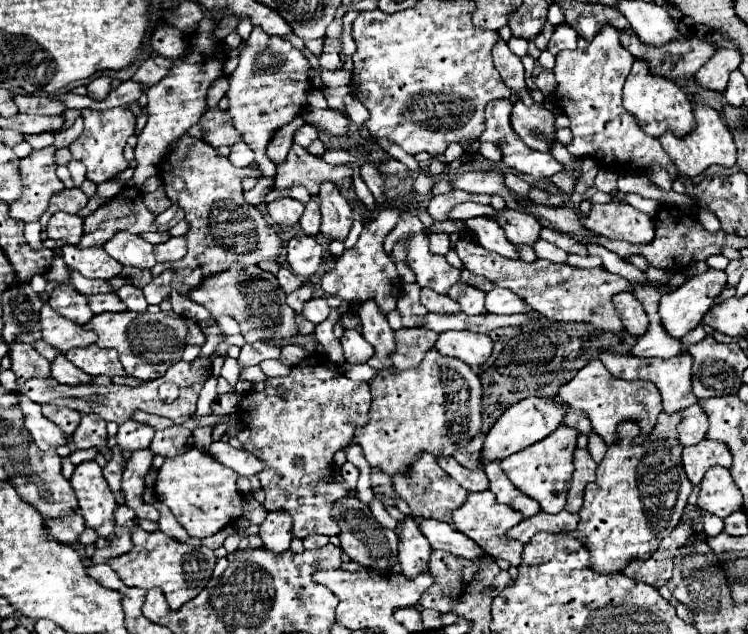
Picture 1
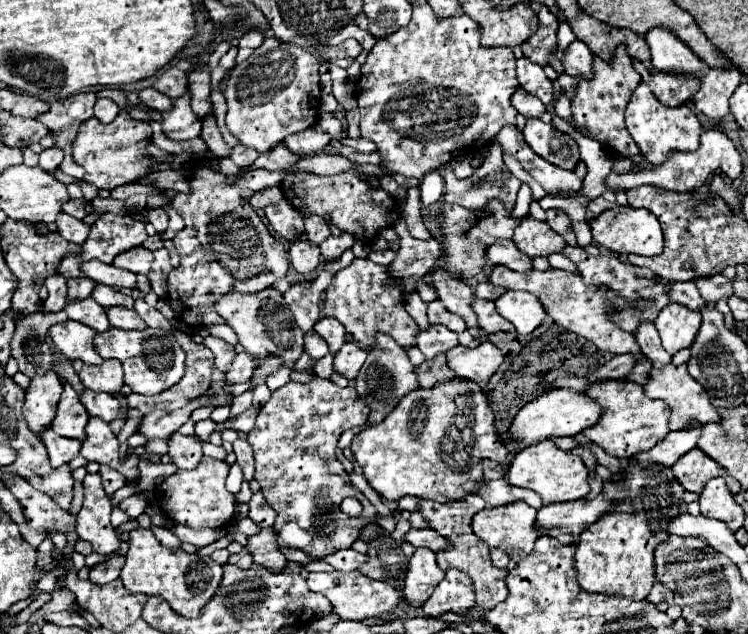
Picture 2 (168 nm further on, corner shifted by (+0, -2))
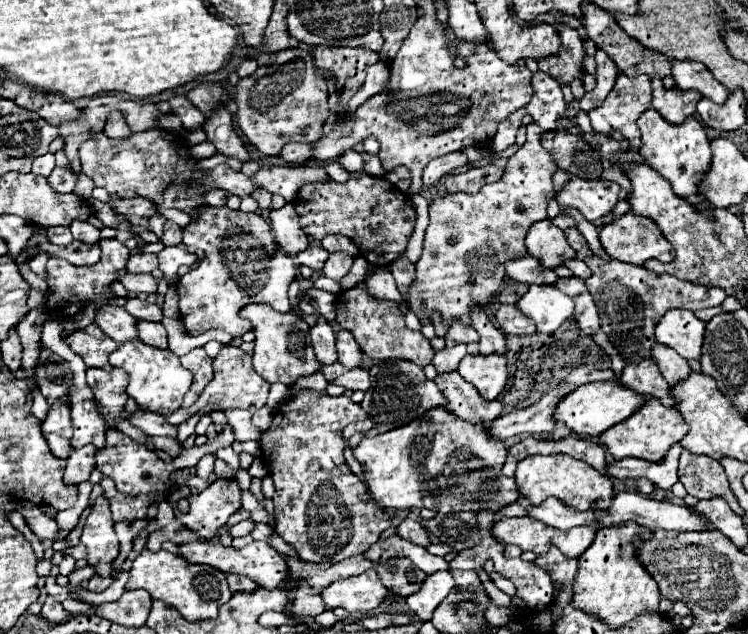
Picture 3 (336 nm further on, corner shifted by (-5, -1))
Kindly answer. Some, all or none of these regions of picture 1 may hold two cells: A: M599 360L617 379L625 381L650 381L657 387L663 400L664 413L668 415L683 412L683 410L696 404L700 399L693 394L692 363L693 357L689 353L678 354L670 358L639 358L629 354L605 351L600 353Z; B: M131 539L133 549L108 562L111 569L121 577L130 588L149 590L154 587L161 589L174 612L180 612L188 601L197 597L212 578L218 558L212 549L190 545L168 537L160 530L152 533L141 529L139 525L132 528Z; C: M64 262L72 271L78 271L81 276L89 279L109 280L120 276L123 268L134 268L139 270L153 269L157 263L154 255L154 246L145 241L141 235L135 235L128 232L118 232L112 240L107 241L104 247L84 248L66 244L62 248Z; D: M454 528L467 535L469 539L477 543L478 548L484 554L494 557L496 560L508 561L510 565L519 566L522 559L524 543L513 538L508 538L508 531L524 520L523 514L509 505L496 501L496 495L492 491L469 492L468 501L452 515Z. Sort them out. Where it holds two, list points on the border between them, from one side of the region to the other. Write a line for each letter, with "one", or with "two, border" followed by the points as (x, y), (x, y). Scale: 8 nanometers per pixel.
A: one
B: one
C: two, border (104, 247), (103, 249), (124, 267)
D: one

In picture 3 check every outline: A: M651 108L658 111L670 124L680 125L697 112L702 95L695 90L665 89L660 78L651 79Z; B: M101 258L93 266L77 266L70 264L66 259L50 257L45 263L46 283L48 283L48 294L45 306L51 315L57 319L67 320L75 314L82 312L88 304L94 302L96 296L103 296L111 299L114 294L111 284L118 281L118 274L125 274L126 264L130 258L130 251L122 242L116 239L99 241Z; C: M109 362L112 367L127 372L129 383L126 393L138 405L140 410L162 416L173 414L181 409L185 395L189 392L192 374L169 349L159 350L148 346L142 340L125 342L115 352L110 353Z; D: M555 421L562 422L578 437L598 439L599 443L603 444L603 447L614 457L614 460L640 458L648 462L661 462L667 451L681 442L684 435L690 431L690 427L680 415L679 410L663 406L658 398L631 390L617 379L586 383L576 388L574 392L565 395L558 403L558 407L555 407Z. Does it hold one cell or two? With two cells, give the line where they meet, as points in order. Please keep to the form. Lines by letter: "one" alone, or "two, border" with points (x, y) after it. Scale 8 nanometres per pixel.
A: one
B: one
C: one
D: two, border (649, 397), (628, 418), (612, 425), (598, 438)

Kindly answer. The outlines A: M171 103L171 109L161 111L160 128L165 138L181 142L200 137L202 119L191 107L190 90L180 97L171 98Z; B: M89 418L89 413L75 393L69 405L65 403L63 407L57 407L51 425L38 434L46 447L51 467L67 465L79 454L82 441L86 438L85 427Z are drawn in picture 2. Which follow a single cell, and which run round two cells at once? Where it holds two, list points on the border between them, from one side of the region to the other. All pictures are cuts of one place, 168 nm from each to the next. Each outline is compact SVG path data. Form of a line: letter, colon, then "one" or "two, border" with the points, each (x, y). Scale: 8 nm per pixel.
A: one
B: two, border (49, 426), (62, 437), (77, 438), (81, 442)

